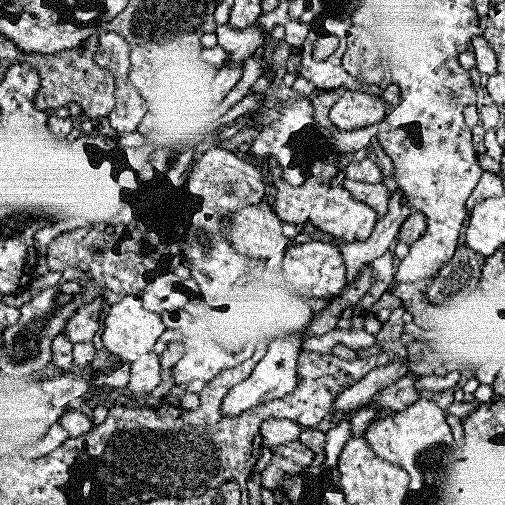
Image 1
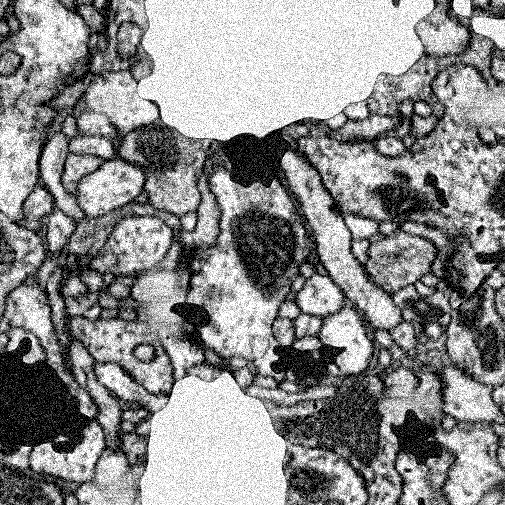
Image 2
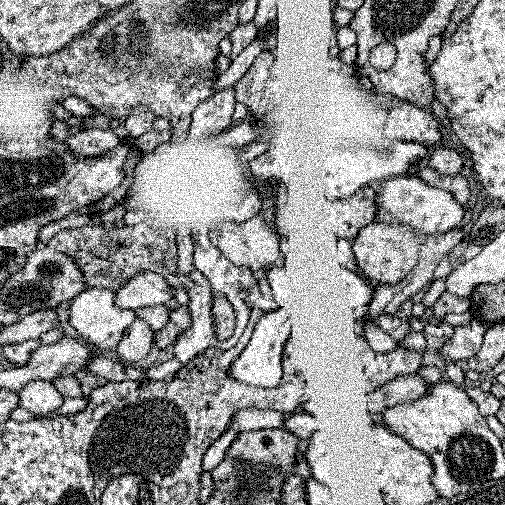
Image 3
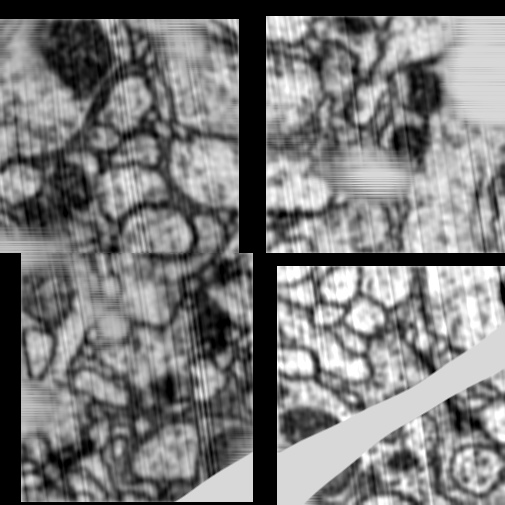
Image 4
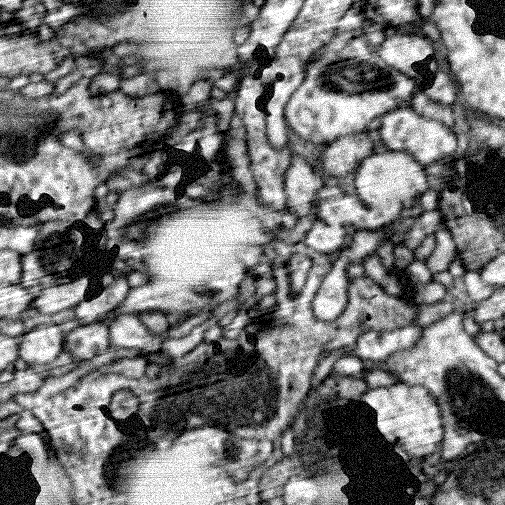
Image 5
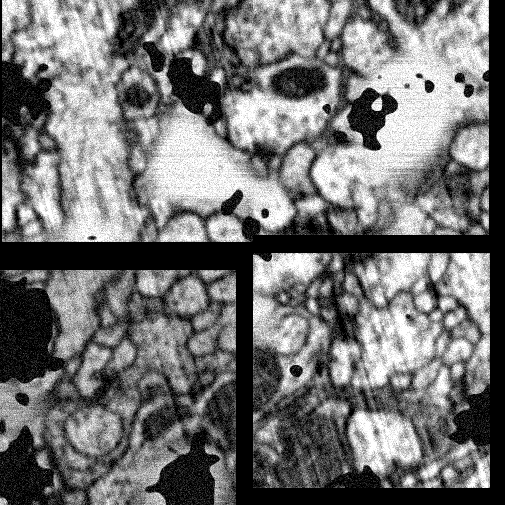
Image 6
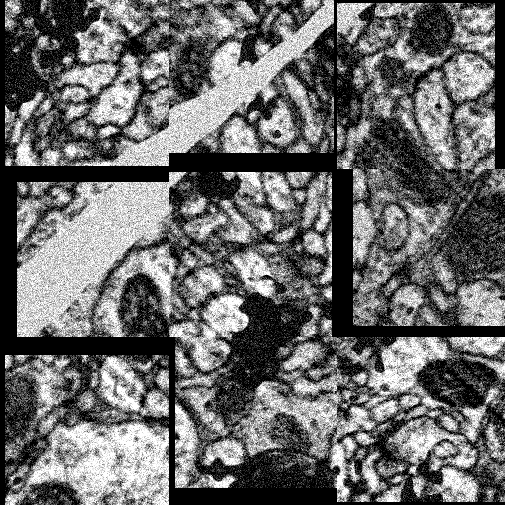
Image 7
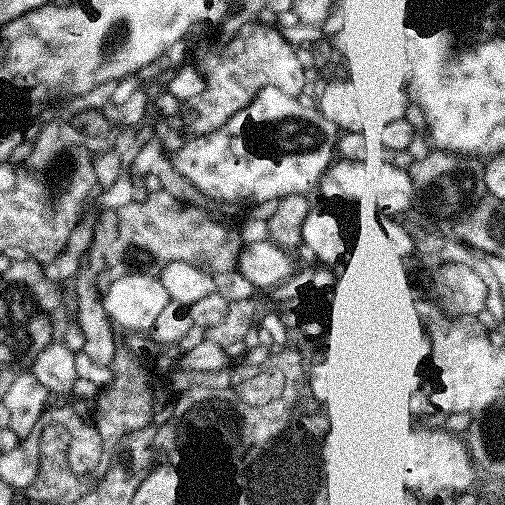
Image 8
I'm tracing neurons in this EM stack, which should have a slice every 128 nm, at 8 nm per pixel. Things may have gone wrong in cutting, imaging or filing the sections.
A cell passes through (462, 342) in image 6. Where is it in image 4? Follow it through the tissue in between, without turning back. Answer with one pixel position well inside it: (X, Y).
(104, 391)

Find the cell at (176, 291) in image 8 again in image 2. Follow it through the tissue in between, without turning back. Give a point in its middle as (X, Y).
(320, 298)

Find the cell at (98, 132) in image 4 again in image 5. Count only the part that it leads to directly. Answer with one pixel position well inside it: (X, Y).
(439, 88)

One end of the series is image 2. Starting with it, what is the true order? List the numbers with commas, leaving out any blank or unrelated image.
2, 1, 3, 5, 7, 8, 6, 4

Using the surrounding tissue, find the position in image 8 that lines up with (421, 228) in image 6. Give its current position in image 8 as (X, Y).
(474, 254)

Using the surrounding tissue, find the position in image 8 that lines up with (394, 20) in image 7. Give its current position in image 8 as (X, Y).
(90, 481)

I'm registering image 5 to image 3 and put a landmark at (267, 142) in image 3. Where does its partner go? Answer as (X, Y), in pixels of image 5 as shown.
(309, 75)

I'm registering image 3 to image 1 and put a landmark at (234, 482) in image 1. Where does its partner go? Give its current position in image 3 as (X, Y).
(189, 464)

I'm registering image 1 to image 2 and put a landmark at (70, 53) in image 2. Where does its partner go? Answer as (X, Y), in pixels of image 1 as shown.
(414, 59)

